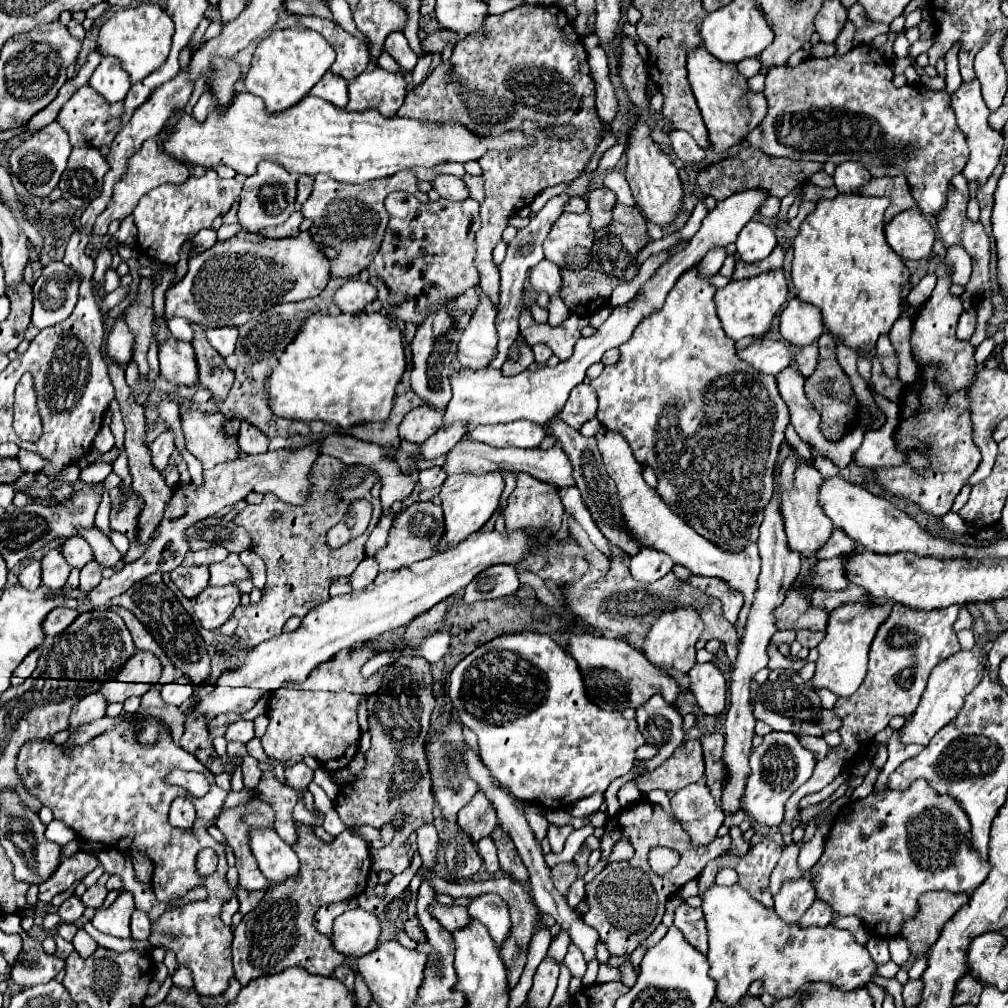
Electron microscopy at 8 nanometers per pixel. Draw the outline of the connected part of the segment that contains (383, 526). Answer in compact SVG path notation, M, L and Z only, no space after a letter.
M382 516L378 525L369 535L365 545L365 553L367 557L374 557L376 551L381 549L387 543L389 529L392 525L393 518Z

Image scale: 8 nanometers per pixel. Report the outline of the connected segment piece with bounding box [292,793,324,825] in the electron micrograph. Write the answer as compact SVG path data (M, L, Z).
M300 793L298 795L298 803L293 809L292 817L295 822L301 822L307 825L322 825L322 819L324 819L322 813L320 813L320 815L312 815L312 813L306 809L303 795Z

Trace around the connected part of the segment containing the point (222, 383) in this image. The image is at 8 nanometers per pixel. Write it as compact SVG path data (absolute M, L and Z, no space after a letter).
M192 323L192 327L194 327L192 347L194 347L196 359L198 359L200 387L208 389L210 403L218 405L228 397L228 391L234 383L234 373L226 367L220 353L216 353L216 349L212 349L212 345L208 345L208 341L204 337L204 329L196 323Z

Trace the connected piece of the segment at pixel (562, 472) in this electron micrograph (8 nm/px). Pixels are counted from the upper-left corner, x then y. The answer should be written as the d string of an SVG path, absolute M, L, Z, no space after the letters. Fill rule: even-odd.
M462 437L446 455L446 463L442 465L446 475L454 473L486 473L486 471L514 471L514 473L530 473L532 477L546 481L554 487L574 487L576 479L572 479L572 463L560 445L552 449L496 449L478 441L468 441Z

